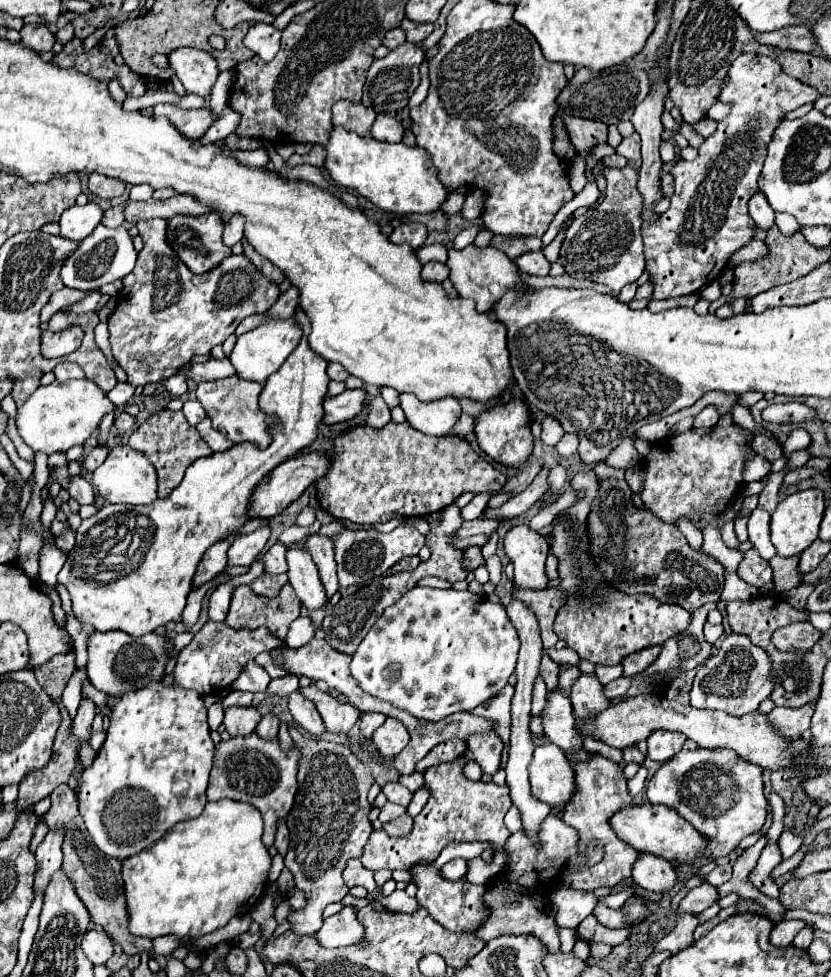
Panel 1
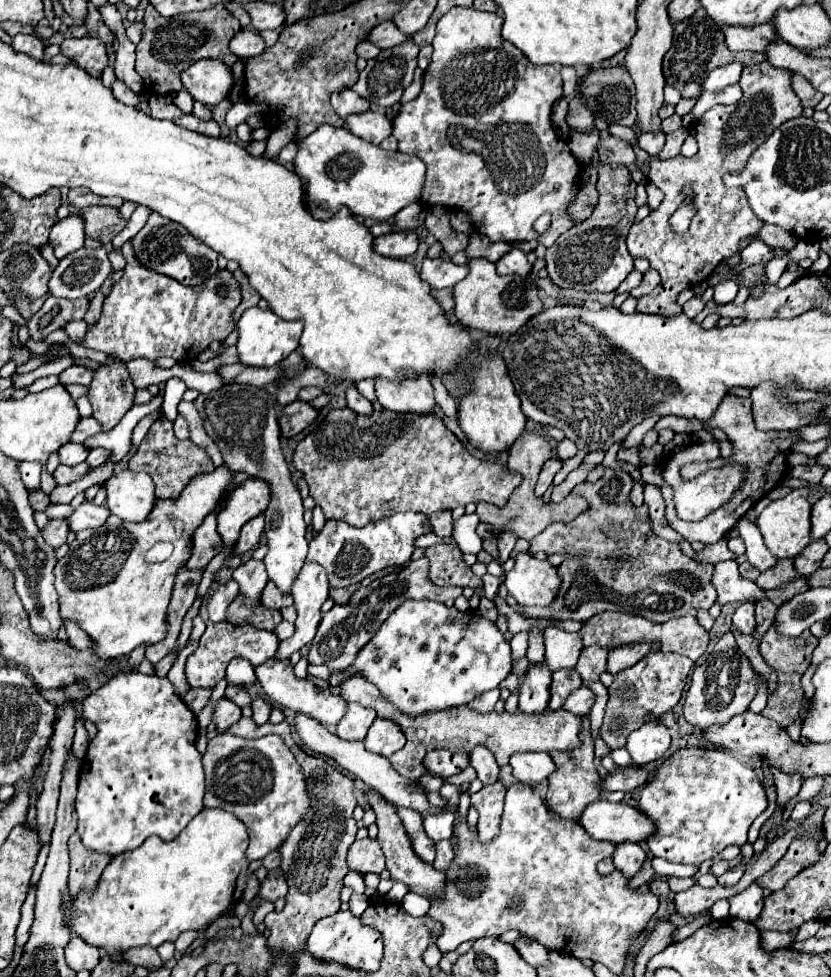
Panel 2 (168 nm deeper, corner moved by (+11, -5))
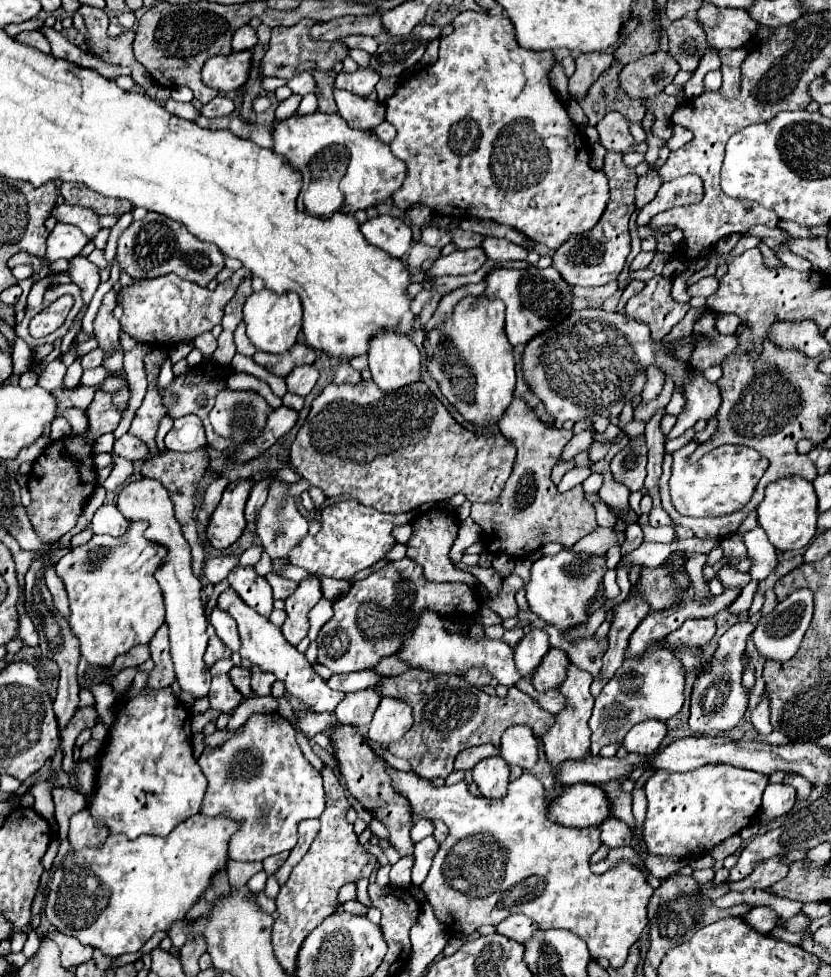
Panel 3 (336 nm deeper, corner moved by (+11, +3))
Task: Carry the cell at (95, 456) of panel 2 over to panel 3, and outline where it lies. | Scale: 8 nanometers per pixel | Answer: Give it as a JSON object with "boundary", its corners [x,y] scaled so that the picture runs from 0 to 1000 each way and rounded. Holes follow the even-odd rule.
{"boundary":[[[150,443],[146,449],[138,451],[136,464],[141,464],[143,468],[148,468],[153,472],[170,472],[170,470],[177,468],[179,462],[177,462],[177,455],[167,447]]]}

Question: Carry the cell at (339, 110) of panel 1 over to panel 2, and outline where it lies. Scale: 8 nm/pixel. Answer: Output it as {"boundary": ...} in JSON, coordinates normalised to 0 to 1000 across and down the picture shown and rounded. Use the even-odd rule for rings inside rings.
{"boundary":[[[410,91],[398,97],[398,107],[408,120],[418,120],[422,116],[437,116],[444,112],[442,101],[434,101],[425,91]]]}

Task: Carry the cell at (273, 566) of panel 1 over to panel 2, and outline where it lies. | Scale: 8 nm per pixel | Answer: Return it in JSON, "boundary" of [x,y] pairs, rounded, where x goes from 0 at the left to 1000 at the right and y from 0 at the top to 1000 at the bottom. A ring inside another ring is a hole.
{"boundary":[[[300,572],[280,584],[280,593],[288,597],[288,609],[295,611],[295,621],[304,623],[314,619],[314,605],[321,599],[321,584],[316,574]]]}

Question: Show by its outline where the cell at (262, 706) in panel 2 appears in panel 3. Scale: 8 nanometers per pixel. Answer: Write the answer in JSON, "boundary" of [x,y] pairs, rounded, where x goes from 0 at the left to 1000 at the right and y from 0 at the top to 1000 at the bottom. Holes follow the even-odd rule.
{"boundary":[[[302,683],[302,705],[304,705],[307,711],[312,711],[312,713],[326,711],[329,697],[331,697],[329,691],[316,689],[316,687],[309,687],[309,683]]]}

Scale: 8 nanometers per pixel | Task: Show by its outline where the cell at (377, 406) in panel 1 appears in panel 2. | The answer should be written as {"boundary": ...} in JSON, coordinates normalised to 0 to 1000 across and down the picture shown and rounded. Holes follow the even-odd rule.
{"boundary":[[[418,396],[418,417],[425,419],[427,423],[449,423],[449,415],[446,410],[442,410],[427,396]]]}

